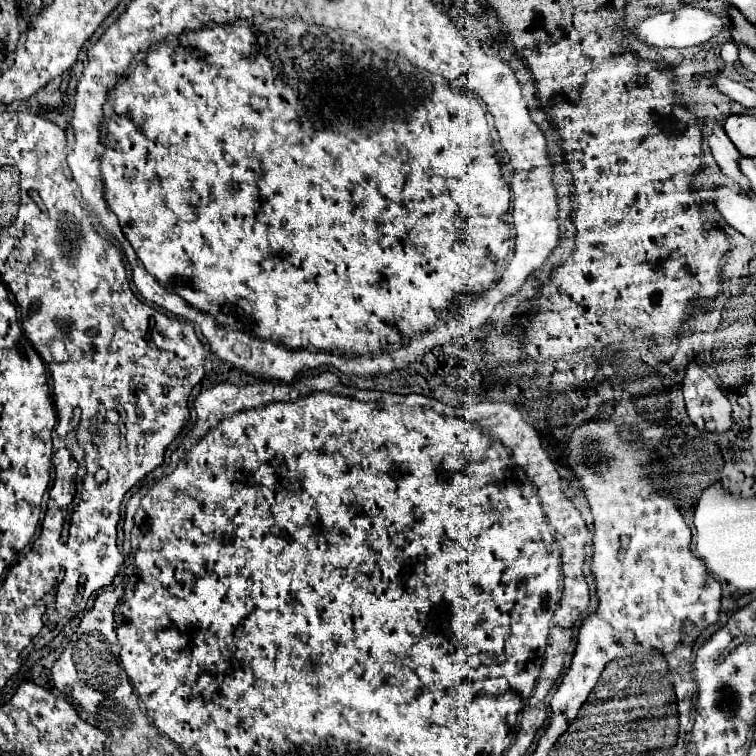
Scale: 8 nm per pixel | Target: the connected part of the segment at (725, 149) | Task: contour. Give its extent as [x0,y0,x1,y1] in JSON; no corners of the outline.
[708,126,750,192]

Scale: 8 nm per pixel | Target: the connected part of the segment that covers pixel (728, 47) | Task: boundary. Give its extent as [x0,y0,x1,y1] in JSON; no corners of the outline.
[720,42,738,63]

